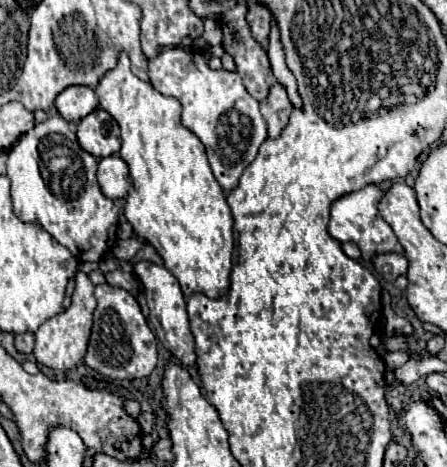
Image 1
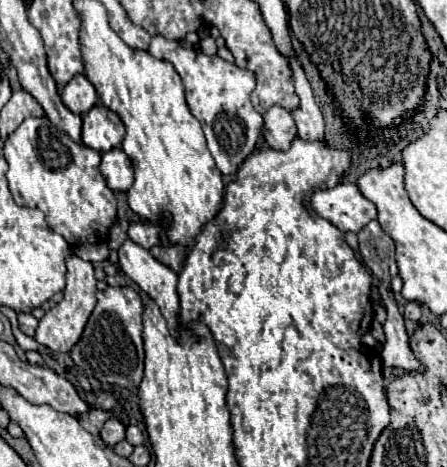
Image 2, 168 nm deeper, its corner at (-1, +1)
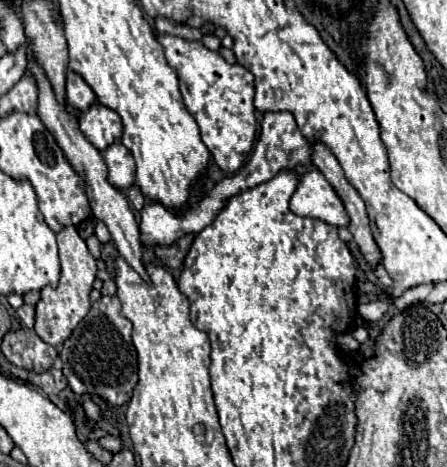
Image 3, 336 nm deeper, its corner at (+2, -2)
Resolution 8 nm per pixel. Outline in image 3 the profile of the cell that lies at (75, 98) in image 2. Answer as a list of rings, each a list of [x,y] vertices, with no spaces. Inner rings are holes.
[[[68,70],[68,80],[66,80],[66,100],[70,106],[86,112],[92,102],[96,100],[96,94],[92,92],[92,88],[84,82],[84,78],[80,74],[76,74],[74,70]]]

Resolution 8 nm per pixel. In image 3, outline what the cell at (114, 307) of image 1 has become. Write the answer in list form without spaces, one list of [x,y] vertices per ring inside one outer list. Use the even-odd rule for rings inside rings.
[[[102,296],[92,304],[86,318],[76,326],[60,350],[60,360],[64,364],[62,372],[74,394],[96,394],[112,406],[130,402],[138,382],[138,362],[130,332],[132,322],[122,316],[116,296]]]

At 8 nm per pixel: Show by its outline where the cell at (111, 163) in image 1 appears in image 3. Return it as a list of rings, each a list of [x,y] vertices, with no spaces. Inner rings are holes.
[[[114,142],[102,152],[102,158],[108,166],[108,182],[118,190],[128,190],[134,184],[136,172],[134,158],[128,148],[124,148],[124,144],[120,142]]]

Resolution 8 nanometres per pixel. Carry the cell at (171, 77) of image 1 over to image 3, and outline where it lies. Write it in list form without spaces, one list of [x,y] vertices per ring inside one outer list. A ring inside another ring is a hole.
[[[160,34],[158,40],[166,50],[168,64],[178,72],[184,106],[198,122],[202,142],[222,170],[236,172],[246,162],[256,136],[256,116],[252,104],[254,76],[240,64],[228,64],[218,52],[208,50],[202,42],[170,34]]]

